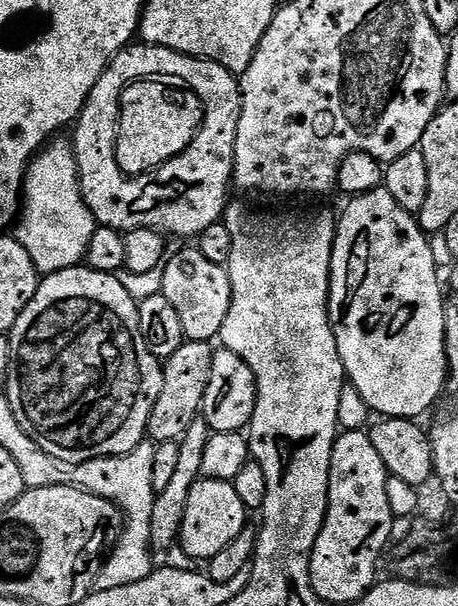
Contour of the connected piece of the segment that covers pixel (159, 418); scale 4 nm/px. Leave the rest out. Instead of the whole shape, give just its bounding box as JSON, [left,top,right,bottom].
[146,341,215,443]

